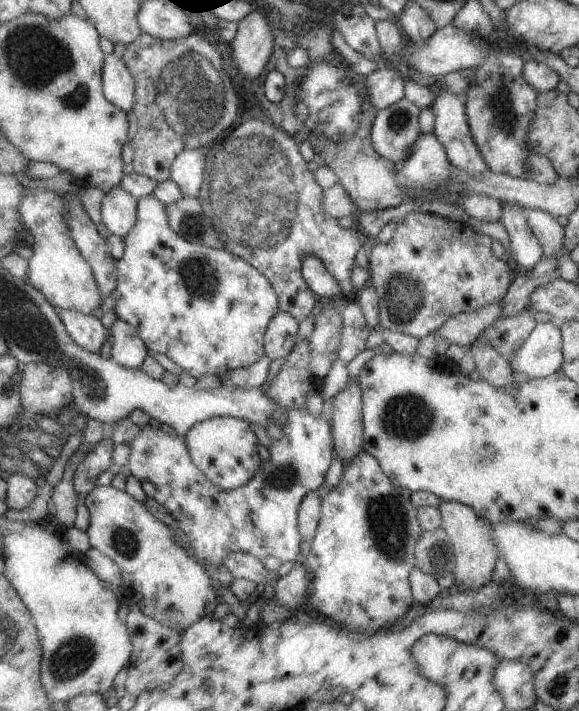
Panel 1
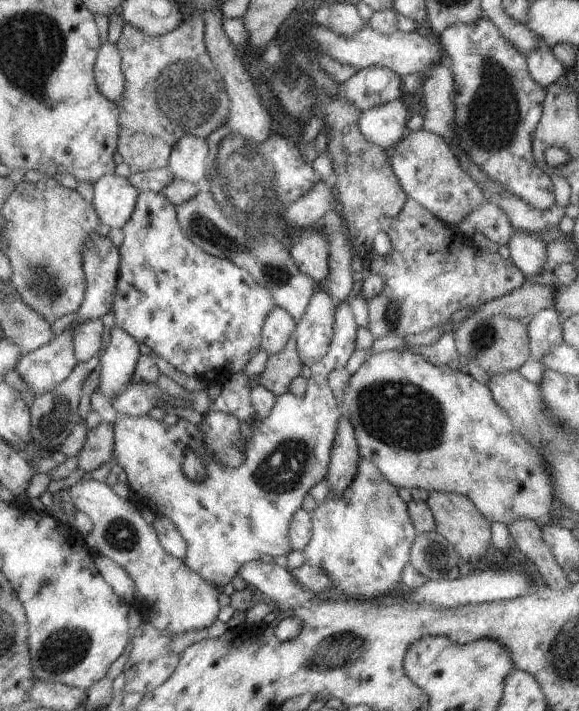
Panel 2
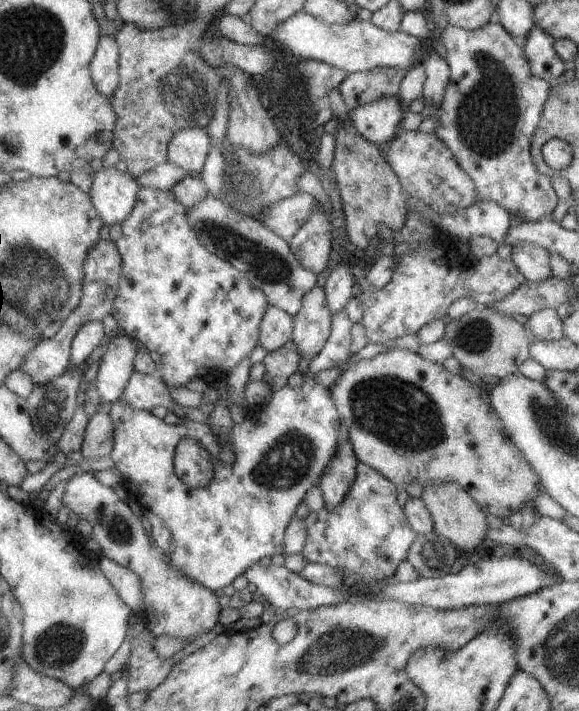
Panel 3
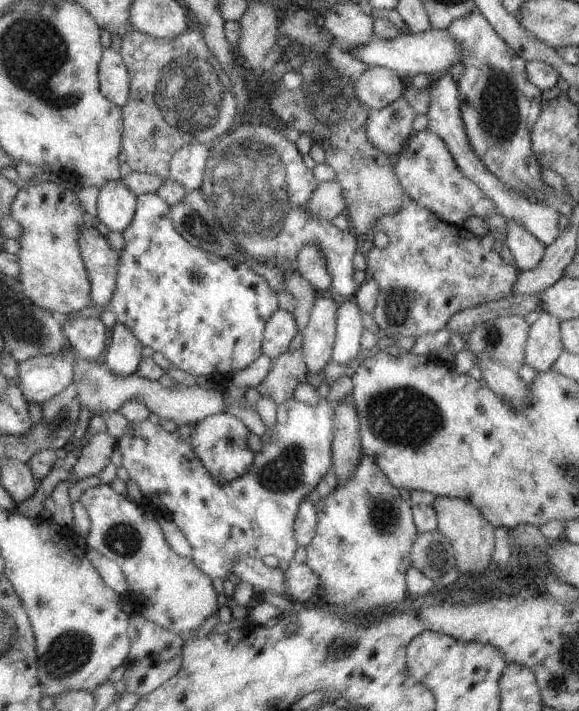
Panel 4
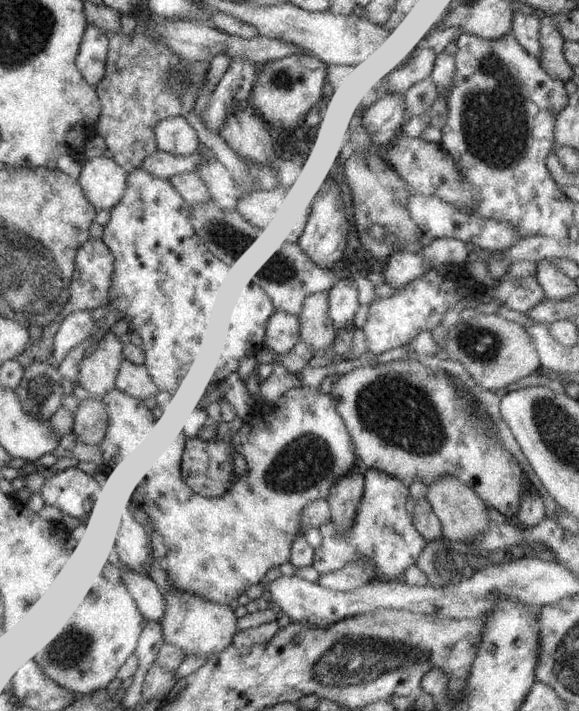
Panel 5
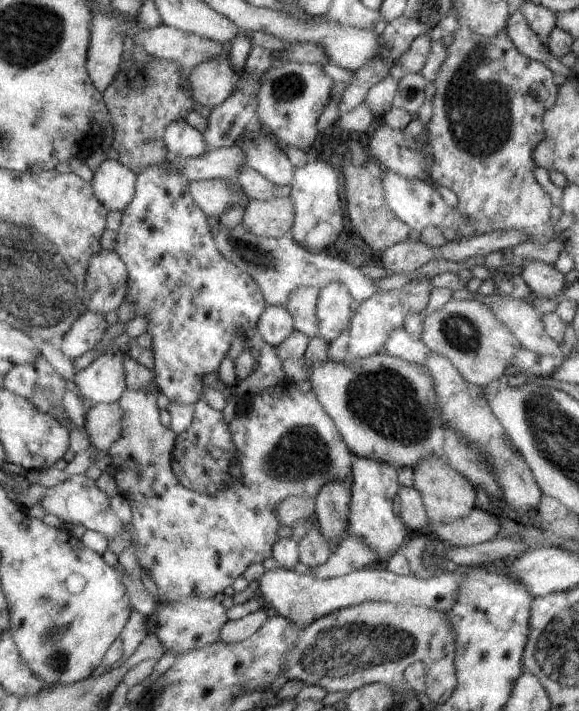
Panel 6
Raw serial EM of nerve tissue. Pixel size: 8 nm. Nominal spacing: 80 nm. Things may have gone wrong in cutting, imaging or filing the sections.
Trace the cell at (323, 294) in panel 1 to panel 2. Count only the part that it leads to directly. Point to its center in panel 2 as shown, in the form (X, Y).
(310, 254)

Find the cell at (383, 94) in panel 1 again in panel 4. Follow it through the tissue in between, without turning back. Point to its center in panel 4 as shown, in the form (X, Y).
(377, 88)

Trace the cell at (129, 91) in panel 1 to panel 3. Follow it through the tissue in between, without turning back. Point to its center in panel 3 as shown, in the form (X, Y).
(106, 67)

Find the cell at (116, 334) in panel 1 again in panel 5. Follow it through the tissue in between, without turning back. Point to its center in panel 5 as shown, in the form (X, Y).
(99, 374)

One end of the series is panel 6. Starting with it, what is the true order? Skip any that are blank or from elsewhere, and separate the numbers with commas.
6, 5, 3, 2, 4, 1

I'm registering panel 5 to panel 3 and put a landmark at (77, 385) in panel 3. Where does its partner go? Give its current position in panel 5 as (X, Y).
(67, 379)

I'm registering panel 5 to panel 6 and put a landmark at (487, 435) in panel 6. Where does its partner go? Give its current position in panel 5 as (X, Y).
(494, 440)

